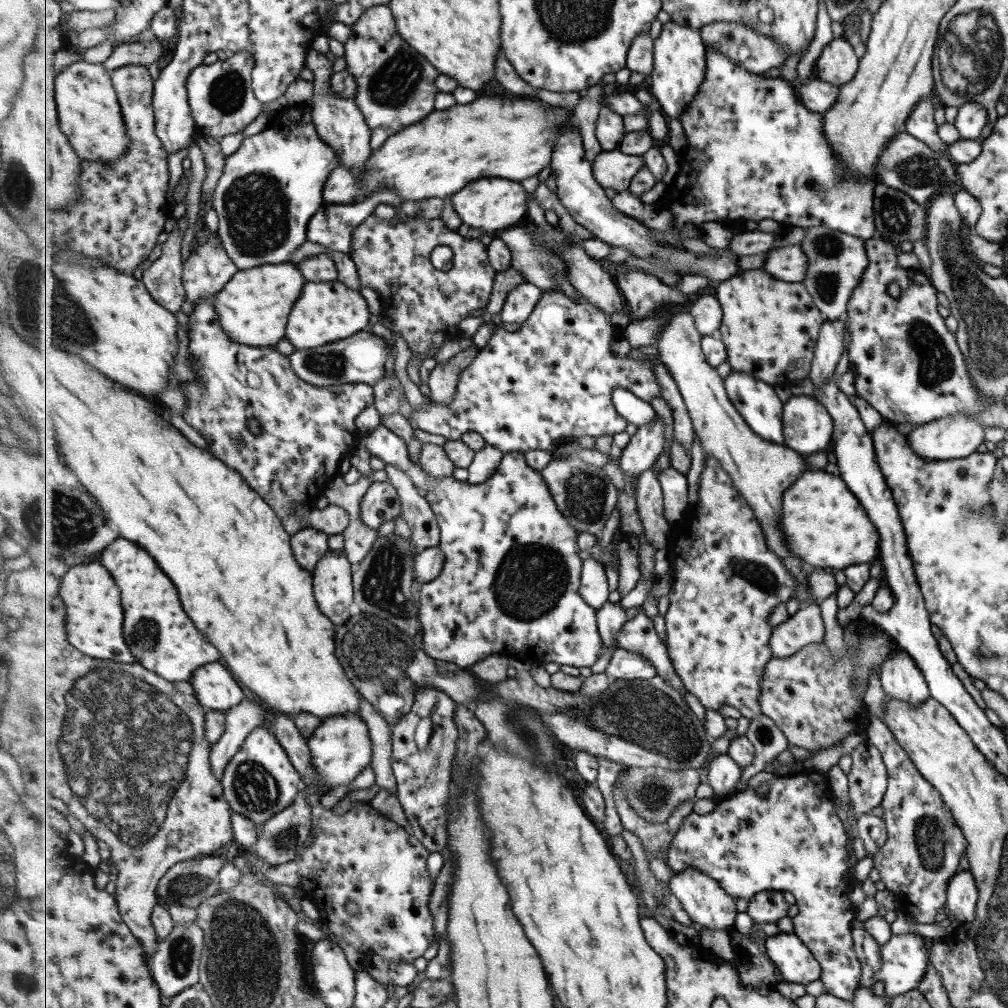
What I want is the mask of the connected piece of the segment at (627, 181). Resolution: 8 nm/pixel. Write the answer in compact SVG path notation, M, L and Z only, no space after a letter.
M620 149L601 151L592 166L599 184L617 193L629 189L639 170L647 167L644 156L625 154Z

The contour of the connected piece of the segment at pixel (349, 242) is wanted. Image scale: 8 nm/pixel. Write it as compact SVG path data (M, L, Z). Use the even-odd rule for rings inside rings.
M383 188L378 192L373 193L370 197L359 203L352 203L352 205L326 204L316 212L315 217L310 221L310 227L307 229L307 240L312 243L324 246L330 252L345 252L349 256L353 256L353 234L355 229L363 226L365 220L370 219L374 214L377 206L381 204L390 205L399 208L402 203L400 192L394 188Z

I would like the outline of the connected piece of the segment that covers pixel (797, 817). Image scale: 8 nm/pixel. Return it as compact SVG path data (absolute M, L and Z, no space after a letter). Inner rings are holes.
M803 769L800 774L793 774L792 776L783 776L779 777L775 774L769 774L769 772L760 772L759 774L756 774L750 781L747 782L747 789L744 791L738 792L734 794L733 796L726 797L725 799L721 799L719 801L719 804L717 805L717 808L711 813L706 814L703 816L702 814L696 814L691 813L689 817L685 818L685 823L683 823L683 827L681 827L681 831L679 831L679 834L675 835L675 839L673 839L673 842L670 846L670 852L668 853L668 863L669 866L674 870L675 873L683 873L687 869L701 869L702 872L705 871L708 875L711 875L719 884L733 897L733 898L745 898L748 902L757 894L762 893L766 890L776 890L776 891L787 891L791 892L796 899L796 904L800 910L800 914L797 914L795 916L794 921L794 933L796 935L799 935L799 938L803 939L803 942L805 945L810 949L810 953L814 955L814 958L821 964L821 976L818 978L819 981L821 981L823 990L825 994L829 994L831 996L834 996L835 998L838 998L839 1000L850 1000L850 998L853 996L856 990L856 986L858 985L858 980L860 979L862 972L861 972L861 963L858 961L857 953L853 949L853 930L854 930L854 922L855 916L857 916L857 912L859 912L859 907L857 906L853 899L850 898L850 894L853 893L854 886L858 885L859 880L855 878L855 874L853 873L853 878L849 878L847 876L846 870L848 869L848 862L846 861L846 850L845 850L845 842L849 840L851 837L851 830L845 830L843 828L843 824L841 824L841 821L839 821L839 817L837 816L837 813L835 812L835 804L831 802L835 798L835 786L831 786L831 778L827 778L827 774L823 773L823 770L814 770L814 769ZM765 782L769 785L769 791L768 794L765 797L759 797L759 794L757 794L757 788L761 786L761 784L765 784Z

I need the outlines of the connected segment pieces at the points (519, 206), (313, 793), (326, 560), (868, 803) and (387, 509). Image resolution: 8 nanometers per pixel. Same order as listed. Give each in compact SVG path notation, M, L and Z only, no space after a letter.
M483 178L479 182L471 182L467 190L461 190L453 196L455 211L461 216L463 223L469 228L481 229L484 233L495 230L506 230L512 226L524 223L529 208L529 194L519 182L511 182L505 178Z
M359 716L332 717L323 721L321 727L308 739L311 750L311 760L317 768L319 777L312 784L303 784L303 790L311 806L319 805L322 792L334 786L346 786L353 782L367 766L371 765L373 758L373 741L370 736L367 722Z
M329 551L312 573L318 605L337 626L345 624L356 611L351 562L342 551Z
M866 739L849 755L851 770L847 772L848 798L856 816L869 812L881 802L886 789L887 774L881 756Z
M375 481L362 502L362 521L377 529L389 520L399 520L402 514L402 498L392 482Z

